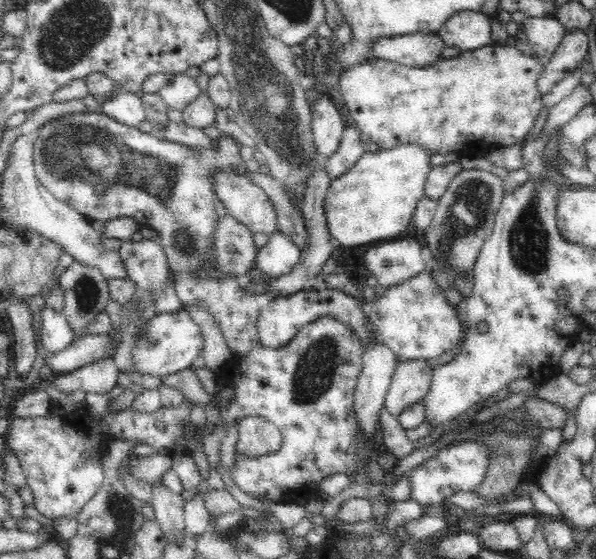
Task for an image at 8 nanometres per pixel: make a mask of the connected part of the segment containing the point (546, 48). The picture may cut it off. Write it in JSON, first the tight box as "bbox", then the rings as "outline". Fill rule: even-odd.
{"bbox":[522,17,566,56],"outline":[[[527,17],[523,20],[522,27],[534,56],[540,56],[540,52],[548,52],[550,56],[559,48],[566,34],[556,17]]]}

